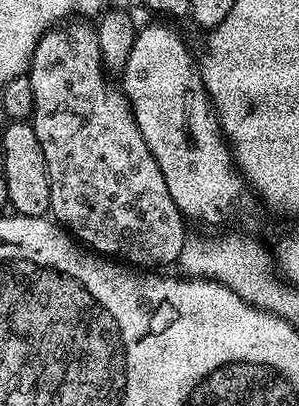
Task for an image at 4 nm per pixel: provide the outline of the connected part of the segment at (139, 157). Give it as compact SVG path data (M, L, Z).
M75 22L45 31L36 45L32 54L32 65L26 71L30 80L30 88L34 88L34 108L30 124L34 128L34 136L38 136L38 144L42 144L42 156L46 160L46 172L50 180L50 214L55 221L65 227L77 242L87 249L105 255L113 260L123 260L136 268L164 268L179 263L180 253L184 251L186 233L184 234L185 215L174 204L170 196L170 188L166 188L166 180L162 180L162 168L154 160L150 148L146 148L146 140L142 140L142 132L138 132L138 124L132 115L132 108L128 105L127 98L119 89L108 91L105 82L106 73L100 63L99 36L92 26L82 26Z

